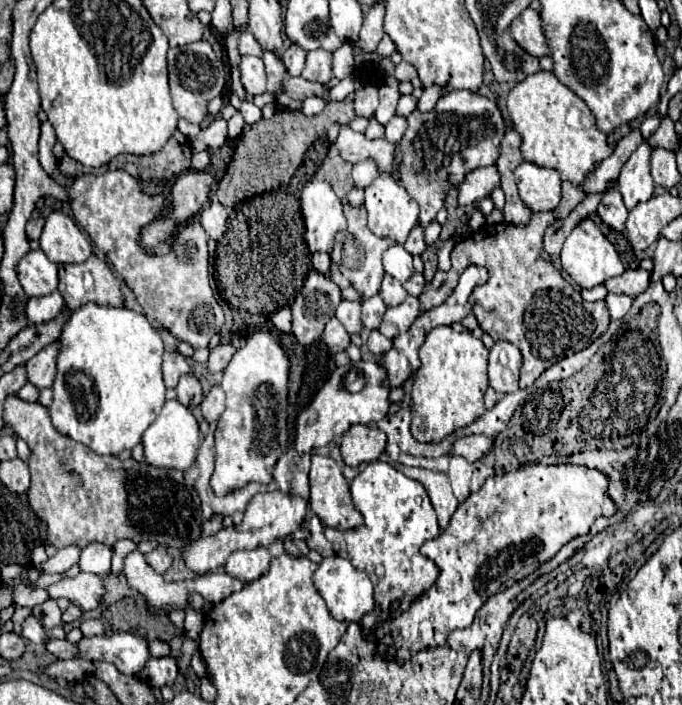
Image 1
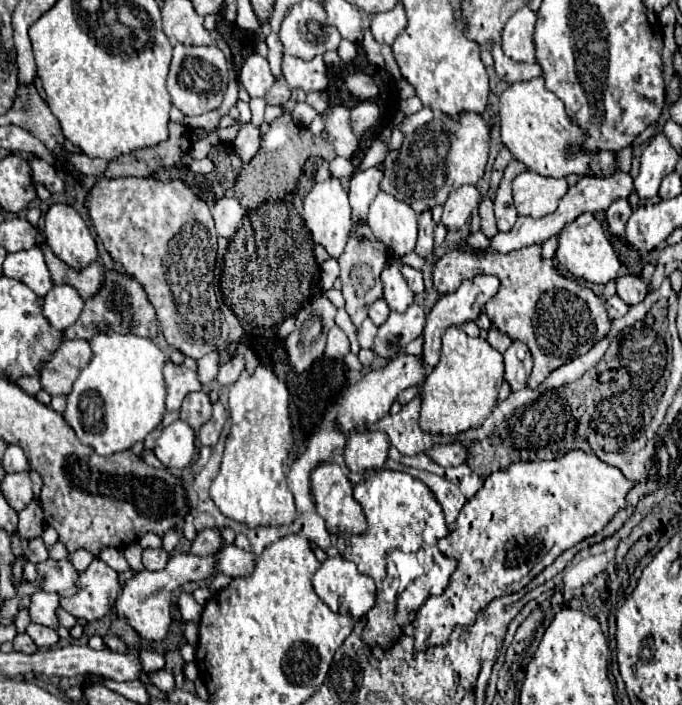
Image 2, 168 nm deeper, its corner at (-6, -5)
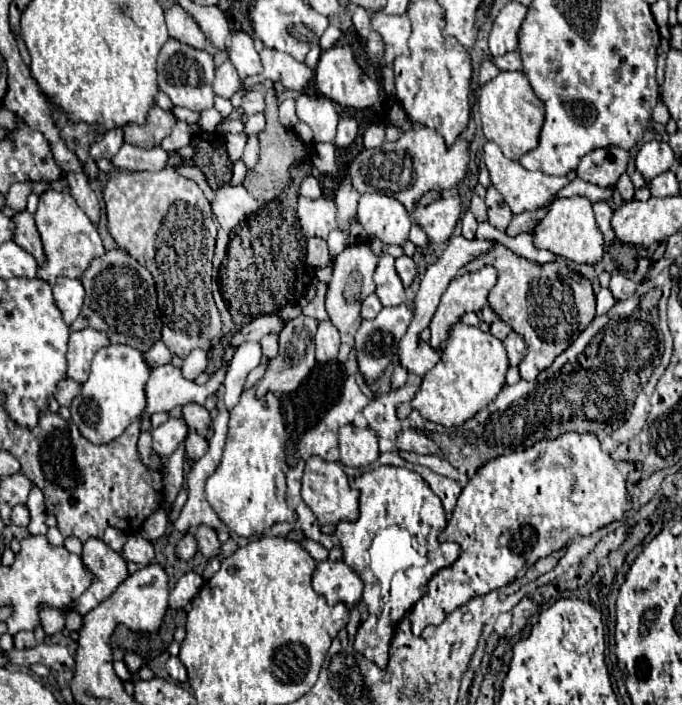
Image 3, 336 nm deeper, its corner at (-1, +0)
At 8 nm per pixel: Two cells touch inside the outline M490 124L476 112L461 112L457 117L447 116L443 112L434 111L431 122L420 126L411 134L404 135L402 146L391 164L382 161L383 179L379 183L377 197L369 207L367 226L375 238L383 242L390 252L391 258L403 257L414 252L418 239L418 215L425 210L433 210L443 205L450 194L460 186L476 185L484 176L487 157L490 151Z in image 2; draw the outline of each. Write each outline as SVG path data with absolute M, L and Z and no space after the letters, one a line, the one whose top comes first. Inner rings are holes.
M434 111L431 122L420 126L411 134L404 135L402 146L391 164L387 164L387 160L382 161L383 179L379 183L379 191L387 192L400 202L405 202L418 215L425 210L433 210L435 206L445 204L448 196L460 186L476 185L484 176L490 151L489 141L490 124L484 120L482 114L461 112L454 117Z
M379 191L369 207L367 226L383 242L391 258L414 252L418 239L418 214L391 194Z

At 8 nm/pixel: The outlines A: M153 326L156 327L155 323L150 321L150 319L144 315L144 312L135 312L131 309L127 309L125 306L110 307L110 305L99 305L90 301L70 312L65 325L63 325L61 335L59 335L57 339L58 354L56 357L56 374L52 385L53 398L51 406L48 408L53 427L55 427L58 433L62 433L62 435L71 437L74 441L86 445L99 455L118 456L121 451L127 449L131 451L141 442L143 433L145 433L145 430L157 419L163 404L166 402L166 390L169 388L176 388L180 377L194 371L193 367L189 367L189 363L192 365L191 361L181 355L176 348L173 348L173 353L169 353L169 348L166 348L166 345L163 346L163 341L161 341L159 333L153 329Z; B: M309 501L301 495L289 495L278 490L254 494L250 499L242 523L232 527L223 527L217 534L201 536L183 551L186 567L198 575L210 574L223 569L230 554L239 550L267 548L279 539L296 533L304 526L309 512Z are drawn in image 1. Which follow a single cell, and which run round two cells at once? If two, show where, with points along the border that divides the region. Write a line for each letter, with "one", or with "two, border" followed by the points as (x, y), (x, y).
A: two, border (165, 347), (161, 356), (161, 373), (167, 388)
B: one

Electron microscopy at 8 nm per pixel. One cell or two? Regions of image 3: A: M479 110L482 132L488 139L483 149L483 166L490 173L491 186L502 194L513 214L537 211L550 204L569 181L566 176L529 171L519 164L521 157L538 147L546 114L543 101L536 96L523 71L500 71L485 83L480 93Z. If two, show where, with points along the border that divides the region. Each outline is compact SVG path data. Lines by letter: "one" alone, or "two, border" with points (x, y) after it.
A: two, border (488, 141), (491, 140), (506, 156), (518, 161)

